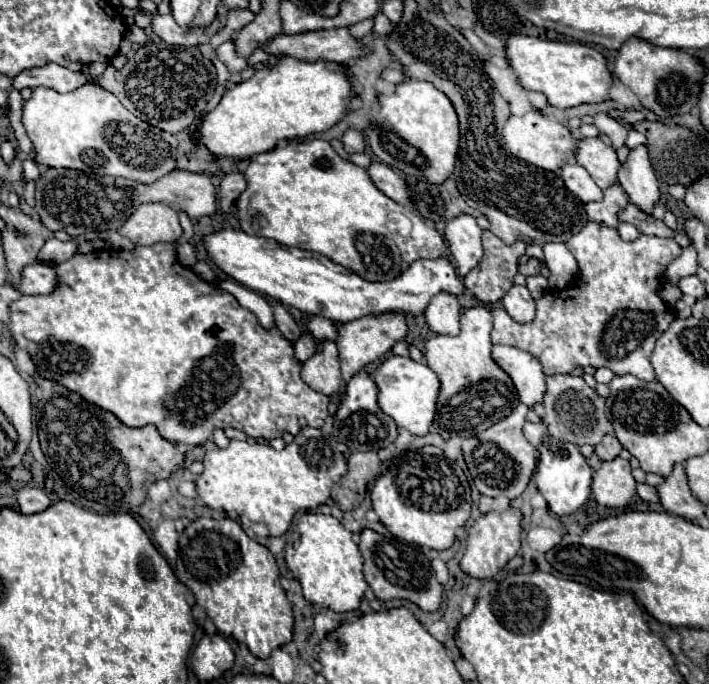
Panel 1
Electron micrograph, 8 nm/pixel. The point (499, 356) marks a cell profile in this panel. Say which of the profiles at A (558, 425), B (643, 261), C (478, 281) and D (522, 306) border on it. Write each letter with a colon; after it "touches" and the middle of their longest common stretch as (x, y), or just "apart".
A: touches (545, 388)
B: touches (524, 351)
C: apart
D: apart

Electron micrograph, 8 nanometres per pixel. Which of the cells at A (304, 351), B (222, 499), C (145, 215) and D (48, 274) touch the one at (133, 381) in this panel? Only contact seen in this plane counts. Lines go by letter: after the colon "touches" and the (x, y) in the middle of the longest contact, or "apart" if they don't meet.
A: touches (293, 356)
B: touches (308, 426)
C: touches (153, 244)
D: touches (50, 291)

